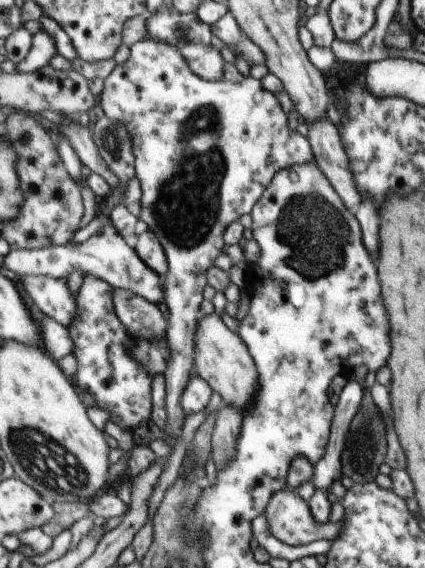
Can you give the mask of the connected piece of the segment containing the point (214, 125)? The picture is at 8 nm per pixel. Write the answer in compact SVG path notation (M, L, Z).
M146 38L131 46L130 57L123 63L118 64L116 69L104 80L104 89L99 98L104 114L110 119L123 123L129 131L133 152L136 156L137 178L141 181L143 196L141 199L141 212L139 217L148 225L148 229L152 230L162 242L164 253L167 258L167 271L163 279L163 302L168 311L168 327L165 329L165 338L168 345L171 346L171 364L167 365L167 371L163 373L165 381L165 411L166 420L163 425L162 432L166 435L165 442L172 448L178 442L181 433L181 427L184 422L185 415L180 405L180 396L188 383L188 375L193 367L194 356L194 335L195 329L198 327L199 306L202 304L202 289L207 284L207 269L212 267L212 261L223 253L224 247L223 235L228 227L235 221L240 221L240 217L244 217L244 213L250 213L251 209L258 203L259 197L263 195L267 189L267 185L274 179L272 175L282 168L291 167L294 164L302 164L314 159L311 152L310 142L307 140L303 132L294 132L288 129L287 115L282 111L277 97L262 88L260 82L249 75L239 83L232 83L229 80L218 80L209 82L205 79L194 75L187 66L186 60L178 51L177 47L169 43L154 39Z

